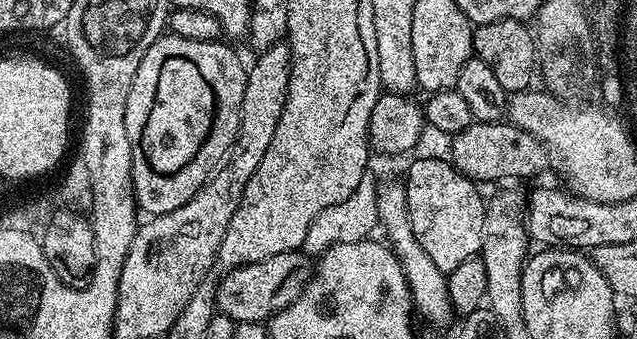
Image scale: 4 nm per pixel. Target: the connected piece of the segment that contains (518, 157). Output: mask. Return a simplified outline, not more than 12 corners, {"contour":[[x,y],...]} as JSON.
{"contour":[[509,121],[452,138],[450,160],[477,183],[539,174],[549,153]]}

